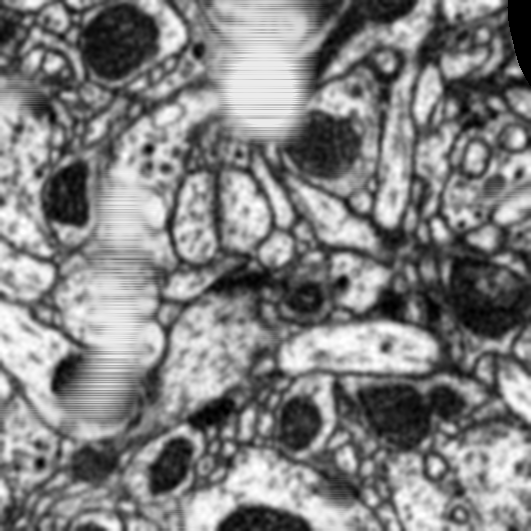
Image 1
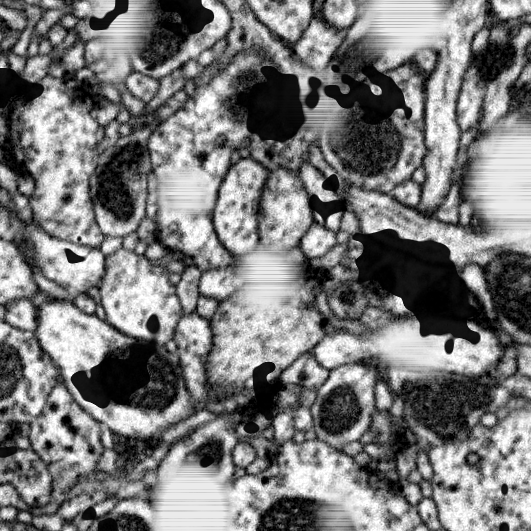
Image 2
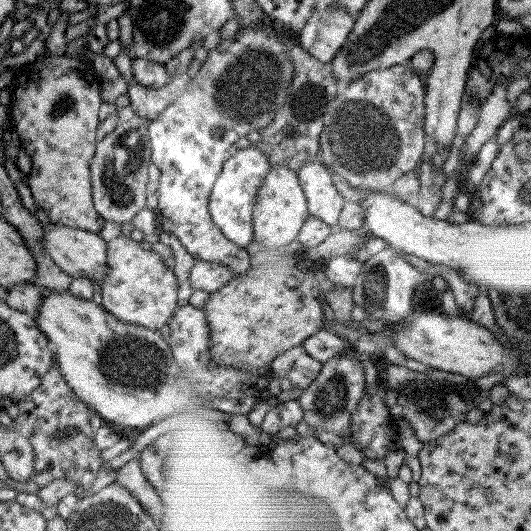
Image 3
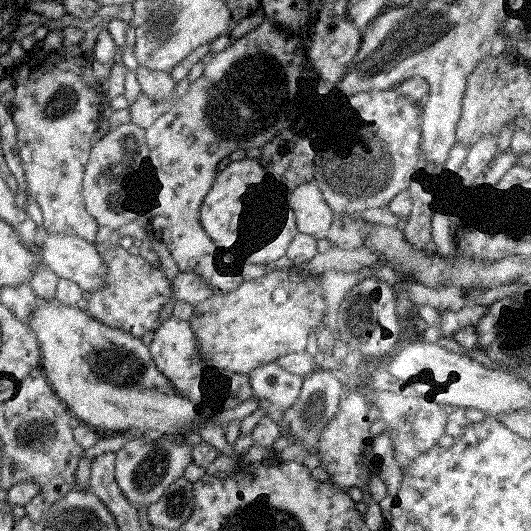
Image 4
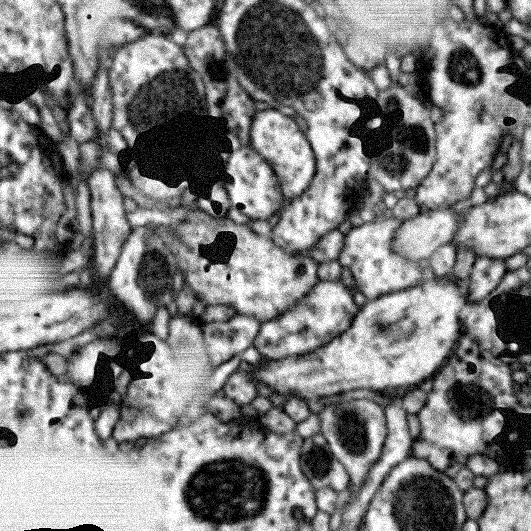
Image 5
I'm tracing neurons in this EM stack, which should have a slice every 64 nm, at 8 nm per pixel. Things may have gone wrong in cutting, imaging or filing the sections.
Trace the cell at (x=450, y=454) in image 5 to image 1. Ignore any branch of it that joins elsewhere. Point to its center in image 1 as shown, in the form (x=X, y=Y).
(x=25, y=452)

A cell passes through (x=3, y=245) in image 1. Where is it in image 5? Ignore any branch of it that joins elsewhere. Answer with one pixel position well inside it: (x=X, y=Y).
(x=417, y=239)

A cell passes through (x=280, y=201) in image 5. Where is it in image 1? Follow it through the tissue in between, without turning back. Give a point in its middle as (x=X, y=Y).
(x=244, y=216)

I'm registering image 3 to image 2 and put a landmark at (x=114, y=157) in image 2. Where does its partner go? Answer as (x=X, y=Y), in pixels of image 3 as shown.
(x=115, y=140)

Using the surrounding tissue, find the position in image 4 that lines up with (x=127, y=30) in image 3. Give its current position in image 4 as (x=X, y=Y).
(x=130, y=34)

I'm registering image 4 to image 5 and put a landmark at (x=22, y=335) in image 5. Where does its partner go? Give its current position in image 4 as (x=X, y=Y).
(x=484, y=399)

